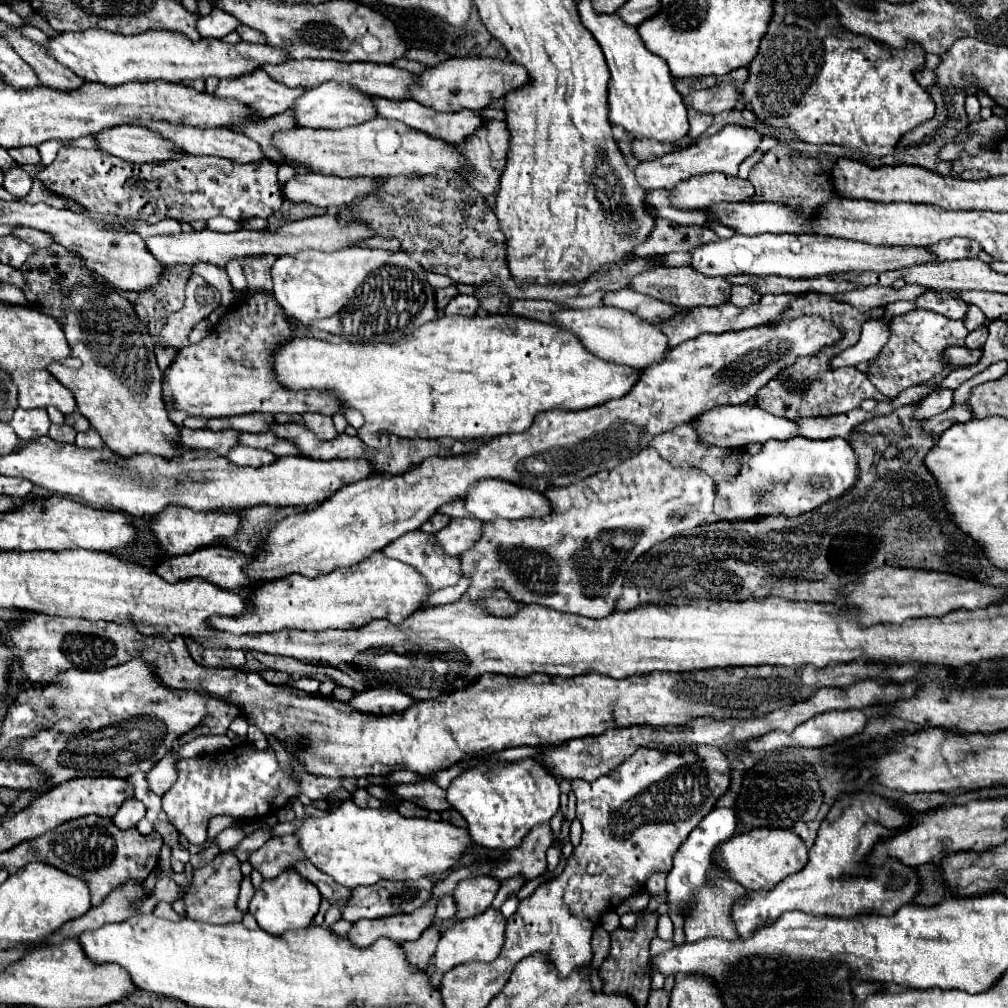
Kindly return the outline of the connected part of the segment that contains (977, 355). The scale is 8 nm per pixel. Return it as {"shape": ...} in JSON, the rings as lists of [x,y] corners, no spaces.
{"shape":[[[949,347],[949,351],[945,351],[945,355],[949,355],[949,367],[965,367],[965,365],[975,365],[979,363],[983,349],[969,349],[969,347]]]}

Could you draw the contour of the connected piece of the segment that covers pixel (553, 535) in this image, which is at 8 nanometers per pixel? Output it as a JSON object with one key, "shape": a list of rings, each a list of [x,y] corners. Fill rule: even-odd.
{"shape":[[[653,447],[643,449],[615,469],[595,473],[571,485],[551,486],[544,495],[551,503],[549,515],[541,519],[497,519],[497,523],[483,523],[481,539],[469,551],[459,555],[463,575],[471,579],[467,591],[469,599],[479,599],[487,589],[505,589],[523,603],[537,603],[589,619],[603,619],[615,611],[615,601],[621,597],[625,575],[637,557],[673,535],[703,525],[713,513],[713,479],[697,469],[681,471],[669,467]]]}

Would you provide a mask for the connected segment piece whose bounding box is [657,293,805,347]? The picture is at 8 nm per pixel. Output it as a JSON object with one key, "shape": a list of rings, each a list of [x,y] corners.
{"shape":[[[797,293],[797,295],[763,295],[759,303],[749,305],[749,307],[733,307],[731,303],[717,305],[717,307],[695,307],[695,309],[689,309],[687,315],[681,315],[681,317],[673,319],[673,323],[665,323],[665,325],[657,325],[657,327],[661,331],[665,331],[665,335],[669,339],[669,347],[677,347],[679,343],[695,339],[701,333],[725,333],[725,331],[739,331],[739,329],[751,329],[751,327],[773,323],[773,321],[781,319],[783,311],[789,309],[789,305],[801,295],[805,295],[805,293]]]}

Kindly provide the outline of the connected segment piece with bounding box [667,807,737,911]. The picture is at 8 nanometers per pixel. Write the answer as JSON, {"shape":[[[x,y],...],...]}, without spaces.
{"shape":[[[715,807],[713,811],[709,811],[709,815],[705,815],[705,819],[693,829],[693,835],[689,835],[689,839],[685,839],[685,843],[679,847],[677,855],[673,855],[673,871],[667,873],[667,891],[669,891],[669,907],[687,911],[689,903],[691,903],[691,893],[697,887],[703,887],[705,883],[709,883],[707,873],[711,867],[711,853],[715,851],[715,847],[721,841],[727,841],[735,835],[737,829],[737,813],[729,807]]]}

